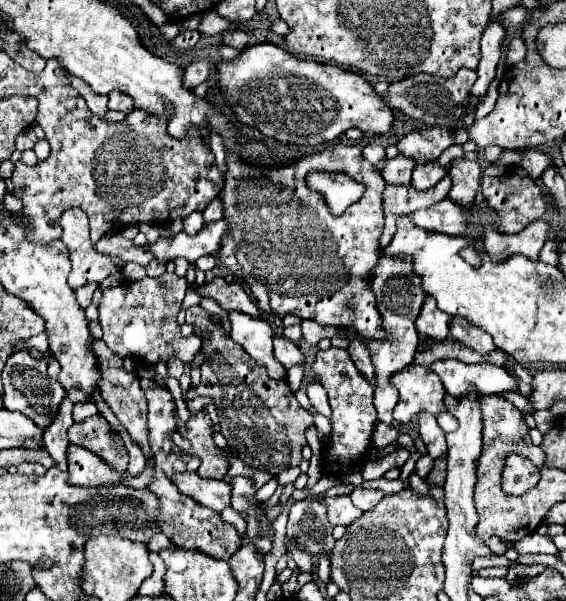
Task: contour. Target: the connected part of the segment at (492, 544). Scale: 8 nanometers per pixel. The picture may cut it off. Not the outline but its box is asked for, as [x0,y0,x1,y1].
[486,536,510,556]

